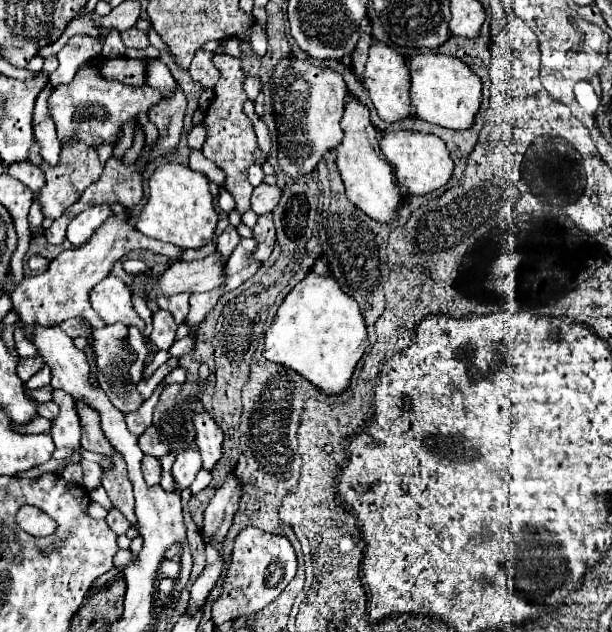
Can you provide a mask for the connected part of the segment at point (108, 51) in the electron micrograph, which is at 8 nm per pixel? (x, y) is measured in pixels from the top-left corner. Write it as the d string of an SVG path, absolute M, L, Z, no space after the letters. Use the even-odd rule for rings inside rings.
M116 29L110 31L110 35L104 39L104 47L102 47L102 55L106 59L114 59L114 57L120 57L124 55L124 45L122 45L122 39L120 39L120 33Z

